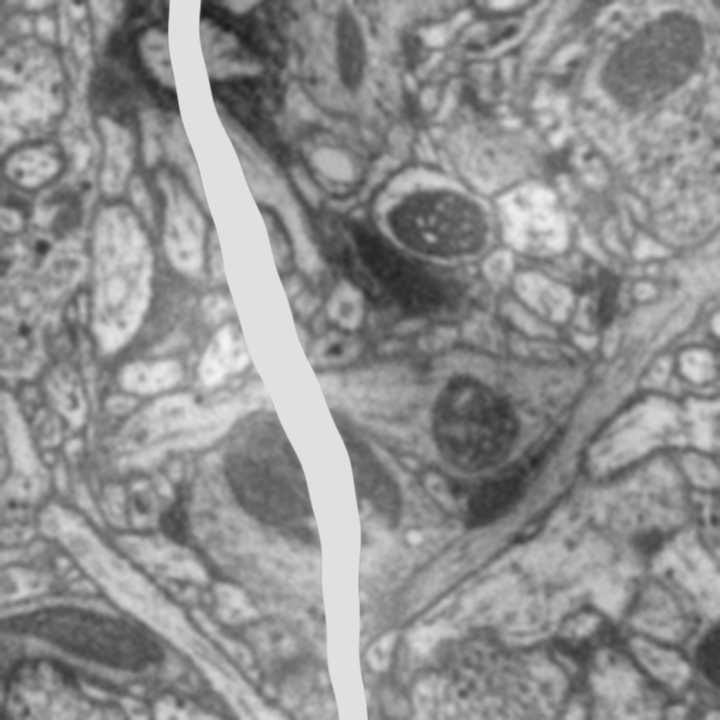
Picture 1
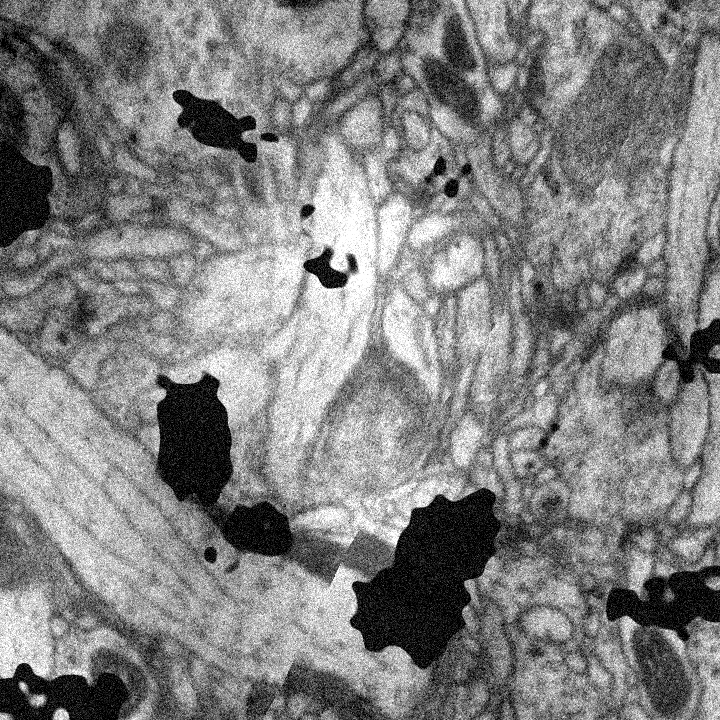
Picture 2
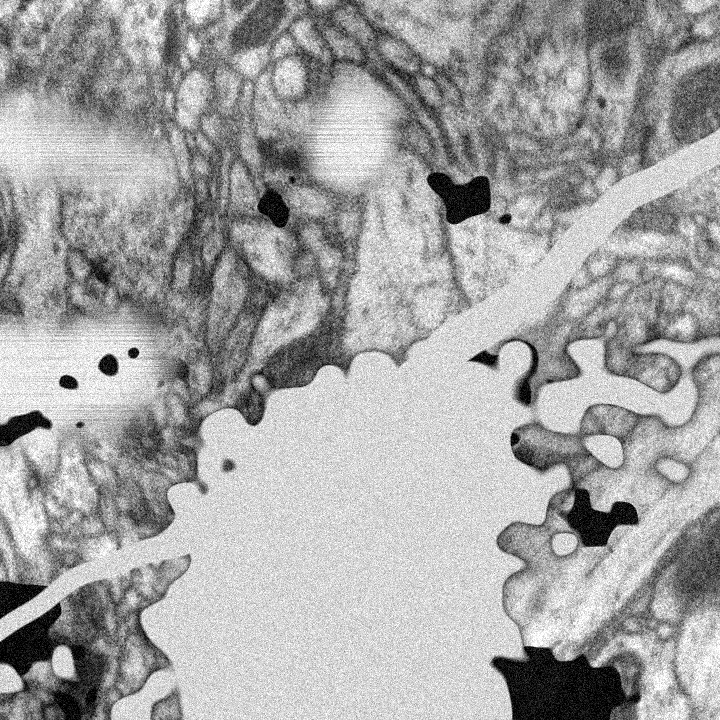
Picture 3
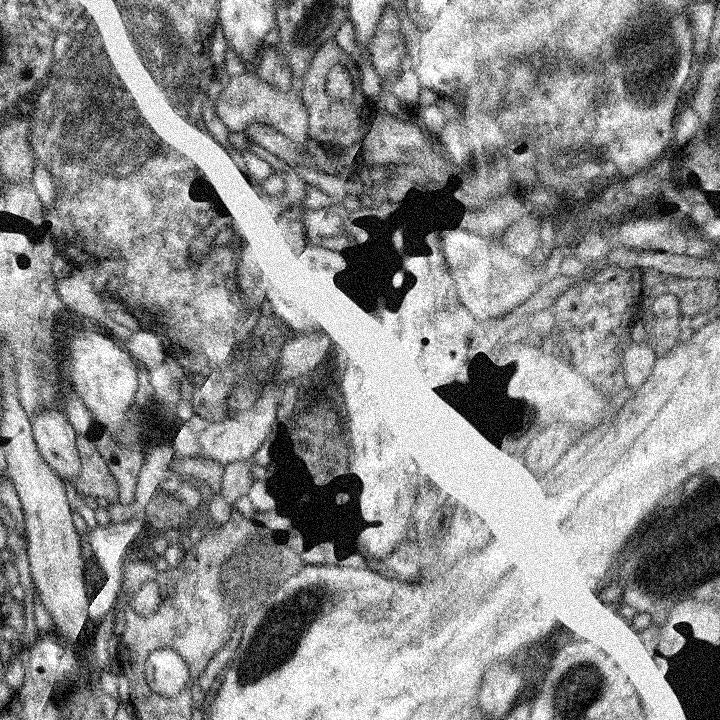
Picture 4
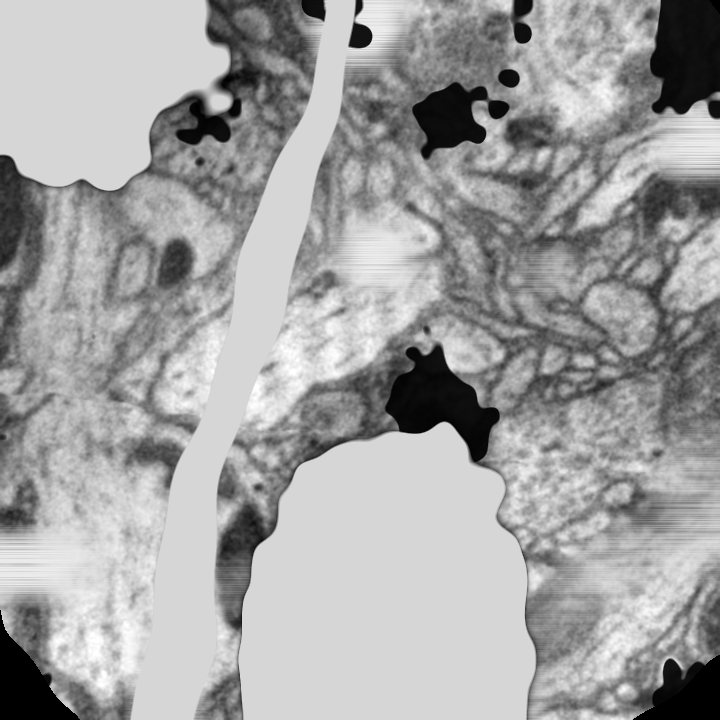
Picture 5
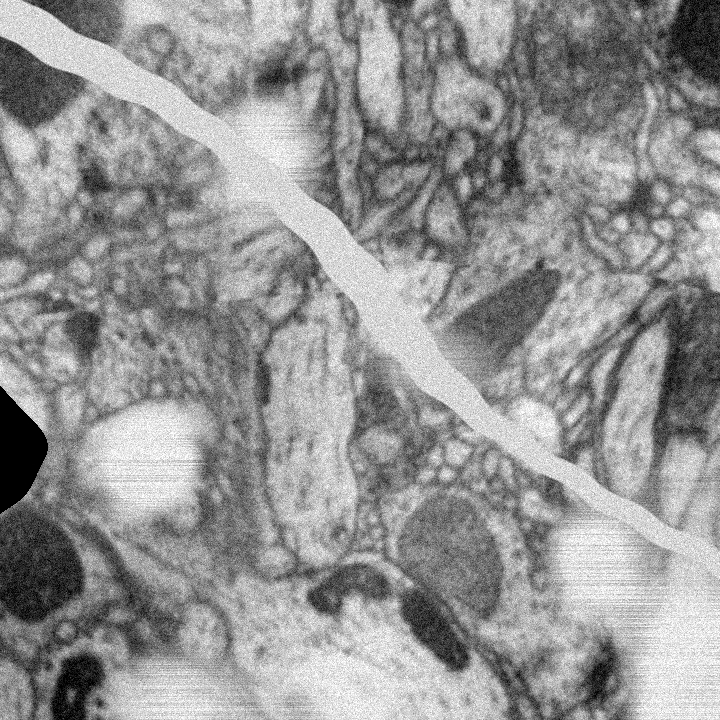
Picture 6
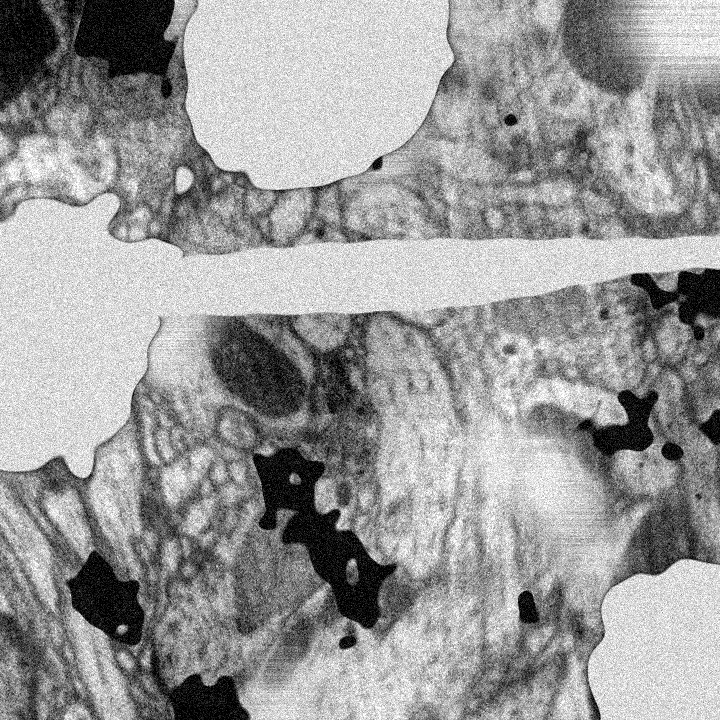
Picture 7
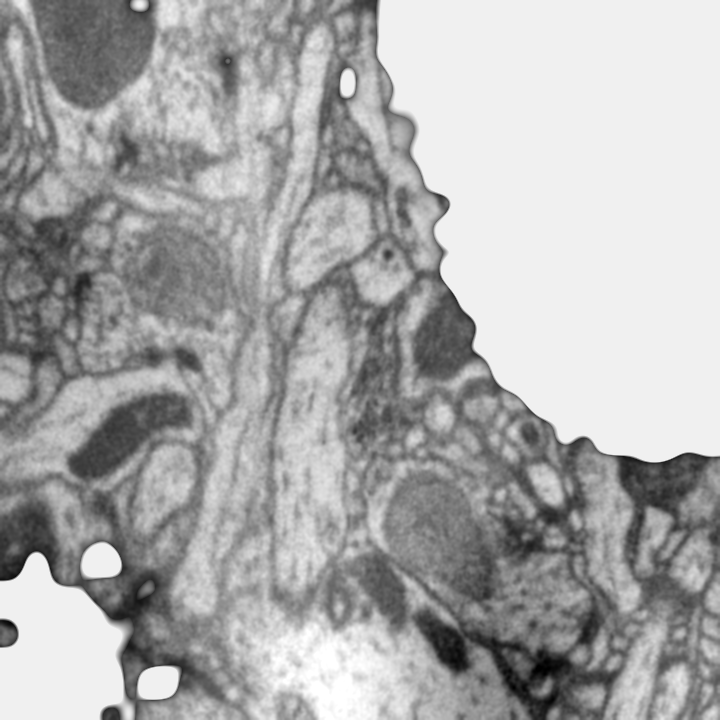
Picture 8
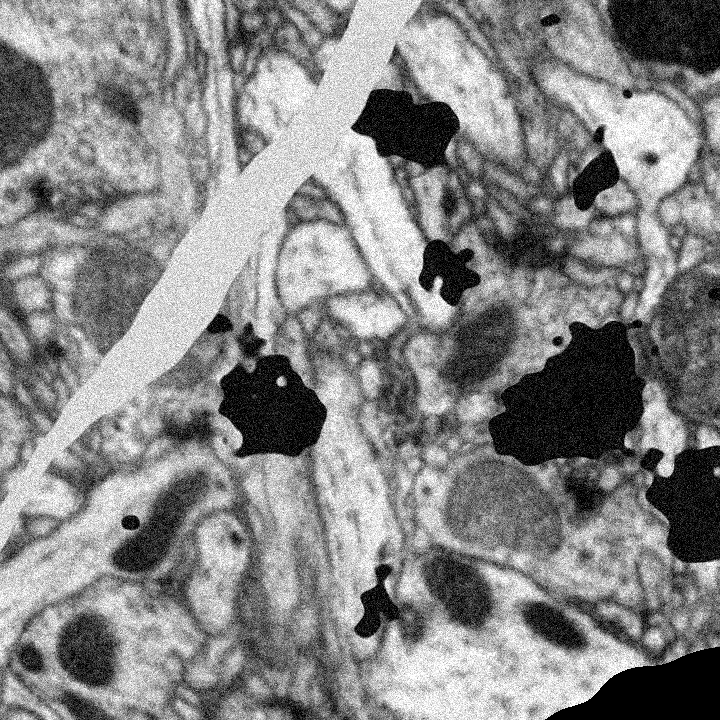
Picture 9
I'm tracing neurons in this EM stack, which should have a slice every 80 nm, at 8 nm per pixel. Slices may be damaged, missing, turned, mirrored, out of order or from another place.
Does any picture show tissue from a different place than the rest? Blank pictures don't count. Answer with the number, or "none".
1

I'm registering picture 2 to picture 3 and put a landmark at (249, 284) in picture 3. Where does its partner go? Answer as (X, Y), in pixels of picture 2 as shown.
(454, 302)

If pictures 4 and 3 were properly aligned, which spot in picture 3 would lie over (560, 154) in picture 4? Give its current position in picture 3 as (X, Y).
(548, 136)

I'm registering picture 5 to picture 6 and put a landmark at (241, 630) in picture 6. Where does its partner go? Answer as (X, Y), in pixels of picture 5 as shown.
(61, 405)

